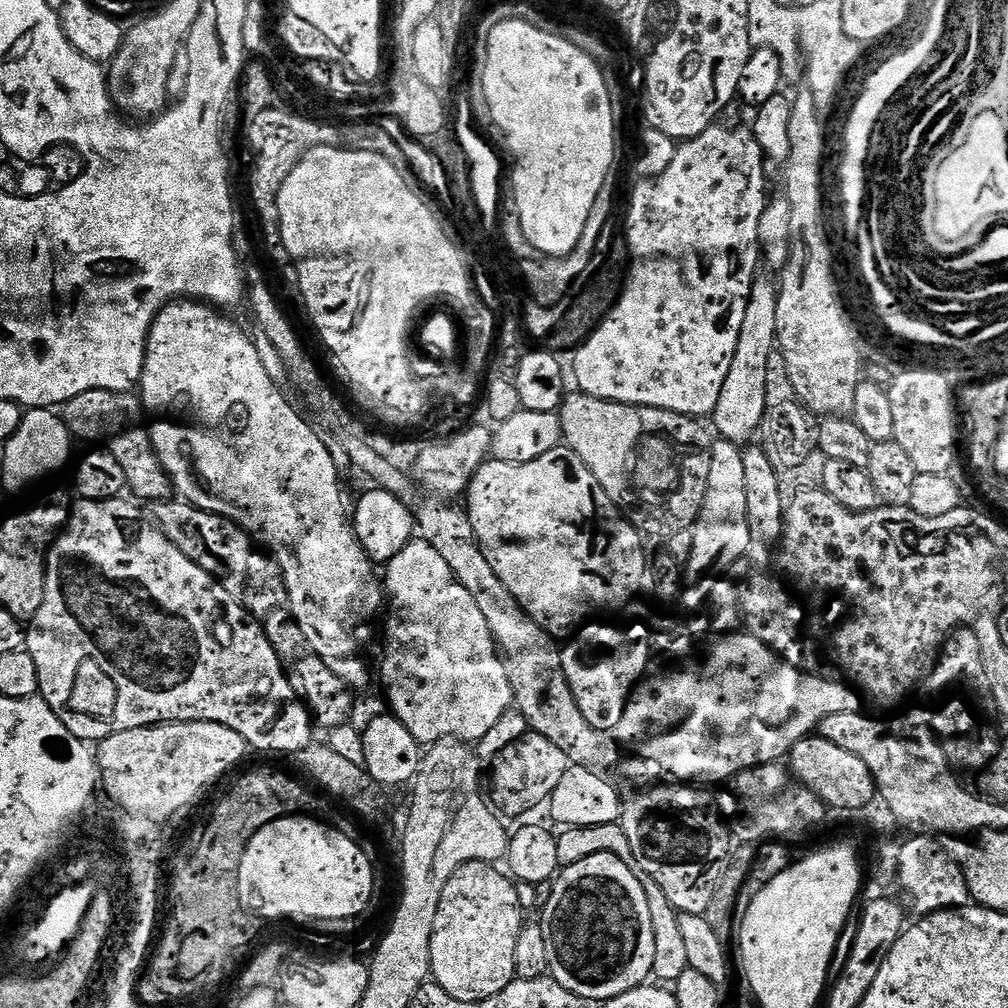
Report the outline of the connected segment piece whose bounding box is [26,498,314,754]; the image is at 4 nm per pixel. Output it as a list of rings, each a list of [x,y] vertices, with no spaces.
[[[128,498],[114,500],[80,500],[71,509],[68,525],[62,530],[62,534],[52,541],[48,550],[48,565],[46,566],[46,598],[42,598],[42,606],[38,614],[26,628],[26,651],[30,658],[34,658],[38,666],[39,695],[58,714],[62,708],[62,698],[68,698],[74,670],[80,662],[92,662],[98,666],[98,670],[112,682],[112,686],[118,690],[118,732],[122,730],[138,730],[149,728],[155,724],[177,724],[178,722],[194,722],[205,720],[206,722],[218,722],[222,726],[230,726],[230,730],[242,734],[242,738],[248,743],[249,749],[260,752],[289,752],[295,754],[314,743],[312,728],[314,721],[301,697],[292,689],[290,677],[284,673],[282,662],[270,646],[270,638],[266,638],[264,625],[252,613],[247,612],[212,575],[202,566],[190,562],[170,538],[160,528],[156,527],[151,519],[148,520],[131,504]]]

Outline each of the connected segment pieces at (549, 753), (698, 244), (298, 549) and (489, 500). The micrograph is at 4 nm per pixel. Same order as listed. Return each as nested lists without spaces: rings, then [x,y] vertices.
[[[529,731],[527,735],[506,745],[492,764],[490,800],[505,817],[524,816],[531,808],[548,802],[569,767],[566,754],[562,754],[562,750],[558,750],[550,738],[542,738],[534,731]]]
[[[717,122],[706,129],[698,138],[685,140],[677,147],[673,162],[666,172],[656,179],[641,179],[632,192],[632,205],[628,208],[628,255],[630,267],[626,273],[626,283],[620,293],[620,299],[611,308],[604,321],[596,327],[591,336],[575,349],[571,357],[570,372],[576,375],[575,387],[594,398],[613,400],[619,404],[637,404],[677,412],[693,418],[711,417],[718,406],[718,397],[722,395],[722,385],[726,383],[726,374],[730,374],[730,362],[734,362],[734,350],[738,350],[738,334],[742,334],[742,321],[746,319],[746,306],[752,293],[752,284],[756,281],[758,269],[762,264],[760,246],[760,219],[768,207],[770,191],[768,180],[764,177],[766,161],[762,146],[758,146],[756,135],[750,130],[723,128]]]
[[[187,298],[173,300],[172,303],[164,305],[161,312],[156,315],[156,320],[152,323],[152,329],[148,335],[148,349],[144,351],[144,372],[140,375],[138,385],[143,407],[150,413],[152,445],[162,466],[172,479],[172,488],[180,491],[181,493],[177,493],[187,503],[202,509],[203,512],[213,512],[224,516],[227,520],[233,520],[251,535],[257,545],[267,549],[272,559],[276,561],[276,565],[280,567],[280,574],[284,577],[284,587],[288,589],[287,607],[291,611],[292,619],[298,622],[298,626],[302,626],[302,634],[306,634],[306,642],[314,646],[322,662],[326,662],[326,666],[330,666],[330,670],[334,670],[334,674],[338,674],[342,682],[346,682],[353,690],[359,690],[368,684],[368,672],[364,669],[363,662],[359,660],[360,651],[367,646],[368,639],[372,636],[372,619],[376,615],[377,617],[381,615],[386,604],[377,565],[372,563],[364,548],[364,543],[356,537],[356,529],[353,528],[350,519],[349,505],[348,508],[344,505],[344,496],[340,493],[340,472],[336,469],[336,460],[332,457],[331,450],[324,445],[323,438],[296,413],[297,405],[287,401],[284,394],[271,382],[255,350],[251,335],[247,331],[243,332],[234,321],[227,320],[224,316],[227,315],[213,305]]]
[[[567,446],[550,450],[550,454],[542,454],[542,458],[538,458],[534,462],[522,462],[521,464],[488,458],[470,481],[466,491],[467,498],[466,511],[471,524],[474,525],[474,534],[482,546],[482,554],[486,554],[486,562],[490,562],[494,574],[498,574],[498,578],[502,578],[502,586],[506,586],[506,590],[510,590],[510,594],[514,594],[518,606],[522,606],[522,610],[526,610],[526,614],[530,614],[530,618],[534,618],[534,622],[538,622],[538,626],[546,629],[553,638],[561,638],[560,636],[564,635],[567,637],[573,630],[579,629],[585,622],[591,621],[595,617],[592,616],[595,612],[604,612],[607,608],[618,607],[619,604],[627,605],[635,597],[632,595],[639,590],[640,583],[646,579],[646,573],[640,569],[641,562],[646,559],[644,540],[640,537],[643,536],[641,529],[629,522],[628,517],[608,497],[606,490],[602,490],[602,486],[598,486],[598,478],[594,478],[594,474],[590,474],[586,462],[582,462],[582,458],[578,458],[578,454],[574,454],[574,450],[570,450]]]

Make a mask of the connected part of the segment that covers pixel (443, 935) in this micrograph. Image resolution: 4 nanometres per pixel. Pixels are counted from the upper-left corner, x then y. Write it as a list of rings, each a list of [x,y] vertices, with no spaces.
[[[488,862],[463,864],[450,882],[446,882],[446,890],[442,890],[438,914],[434,918],[430,938],[430,976],[438,987],[450,994],[450,998],[458,998],[458,1002],[482,1002],[506,990],[506,986],[517,979],[515,947],[518,946],[520,930],[526,923],[526,912],[519,906],[515,883],[496,868],[499,867]]]

